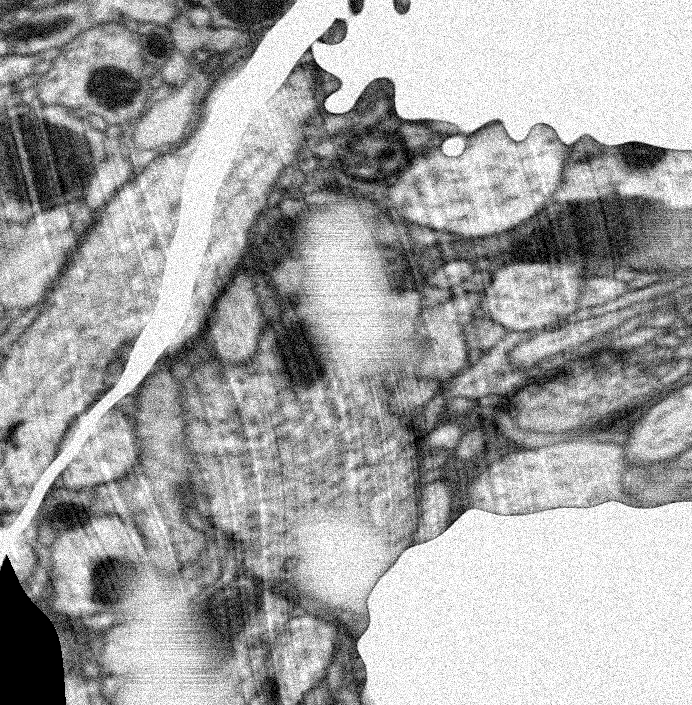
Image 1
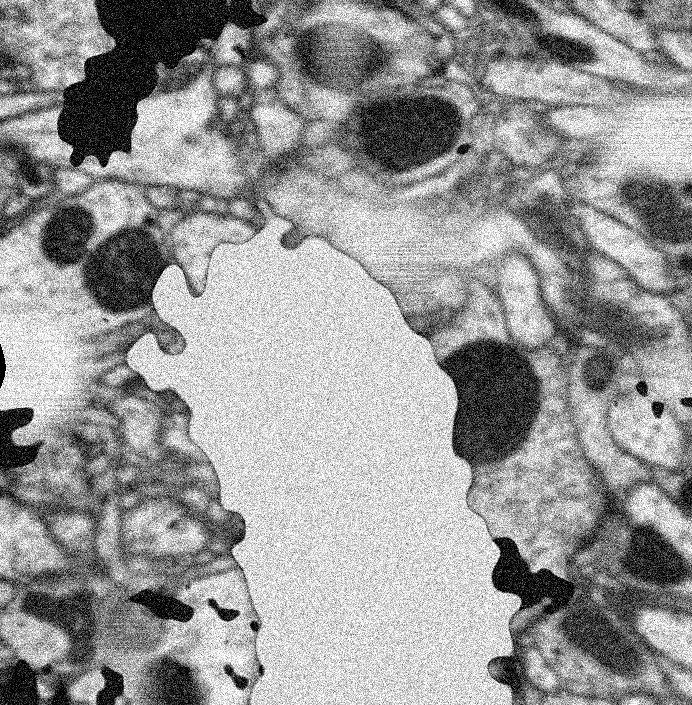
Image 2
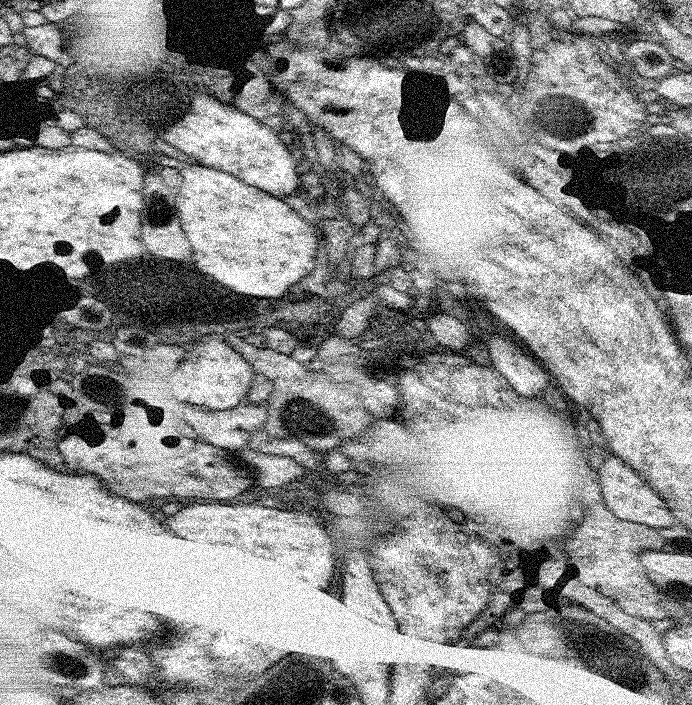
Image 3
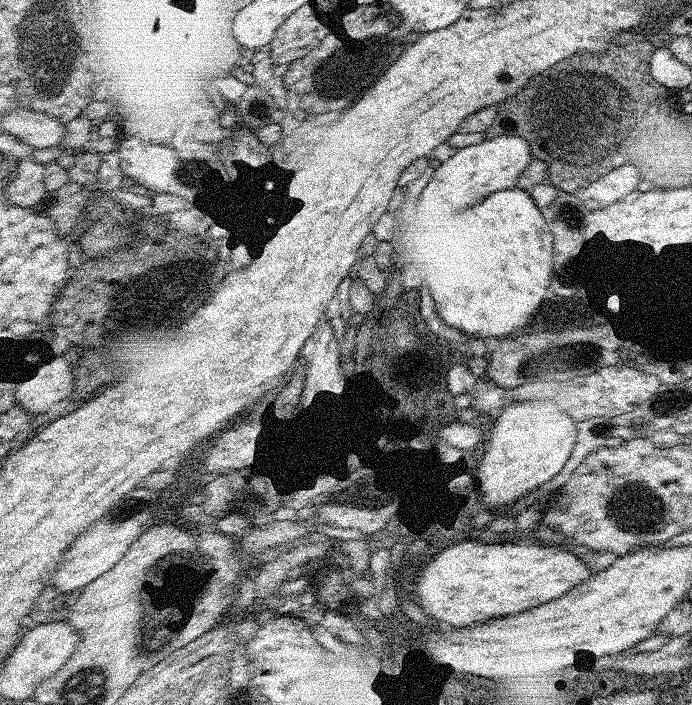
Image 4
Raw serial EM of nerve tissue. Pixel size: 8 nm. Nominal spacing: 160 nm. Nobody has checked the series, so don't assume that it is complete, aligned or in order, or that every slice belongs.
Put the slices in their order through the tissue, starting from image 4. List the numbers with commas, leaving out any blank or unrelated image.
4, 3, 1, 2

